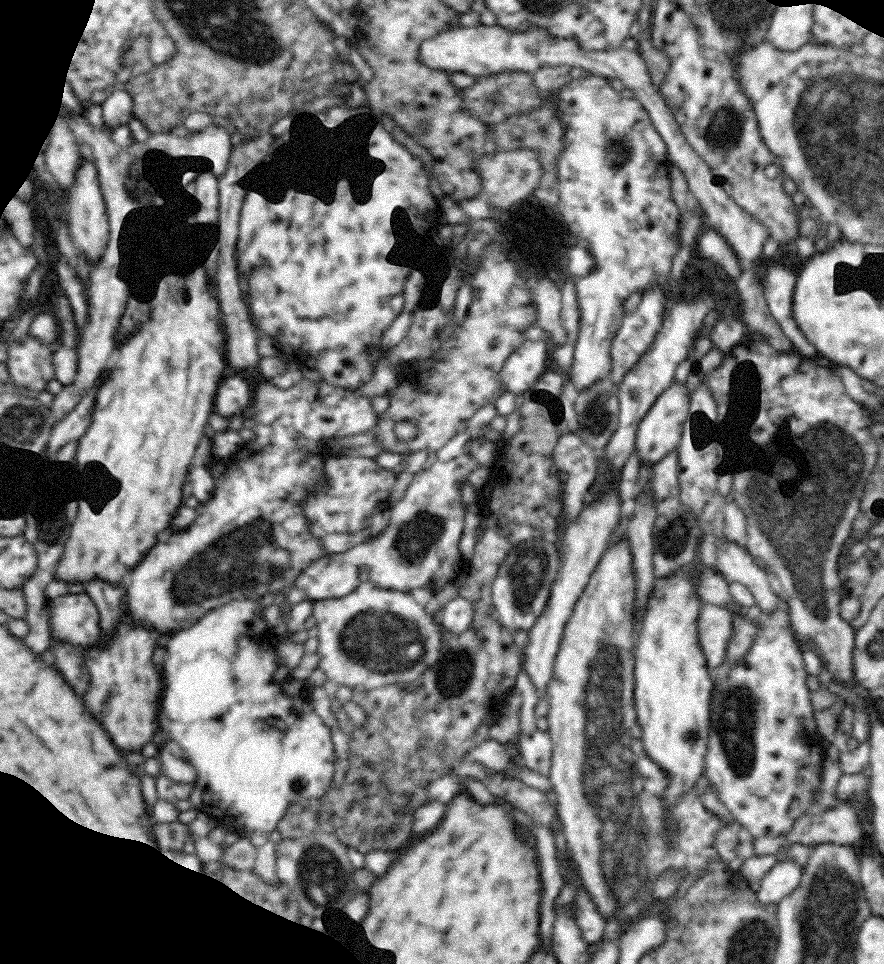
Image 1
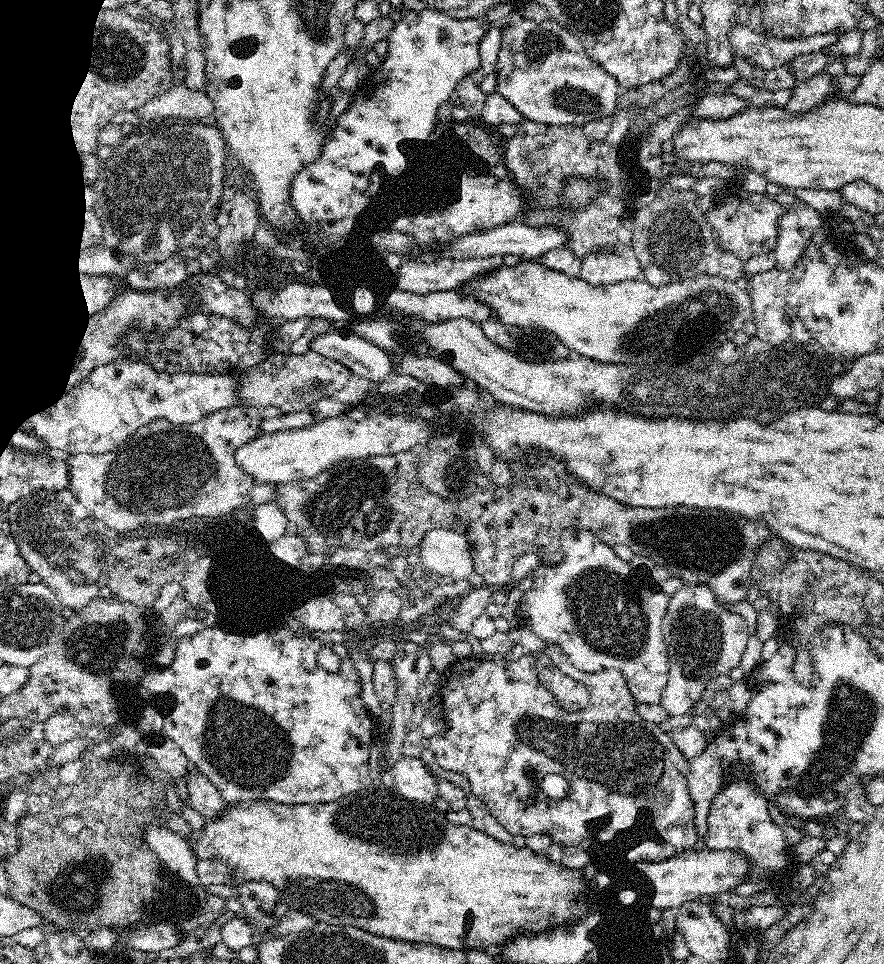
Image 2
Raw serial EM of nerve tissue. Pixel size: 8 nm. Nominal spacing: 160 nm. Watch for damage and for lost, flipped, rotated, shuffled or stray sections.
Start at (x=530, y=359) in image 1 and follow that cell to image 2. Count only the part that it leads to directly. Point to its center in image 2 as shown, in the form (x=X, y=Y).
(x=443, y=552)

